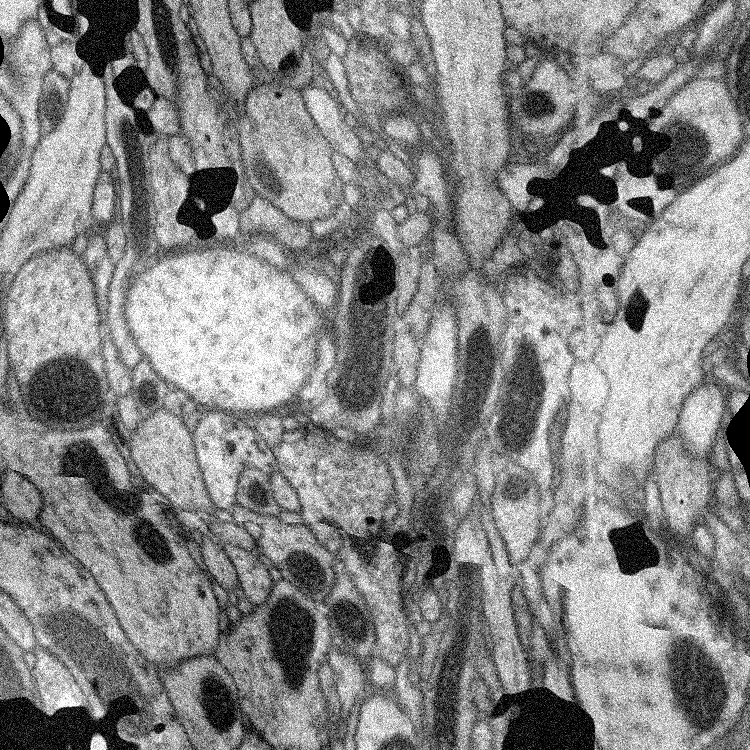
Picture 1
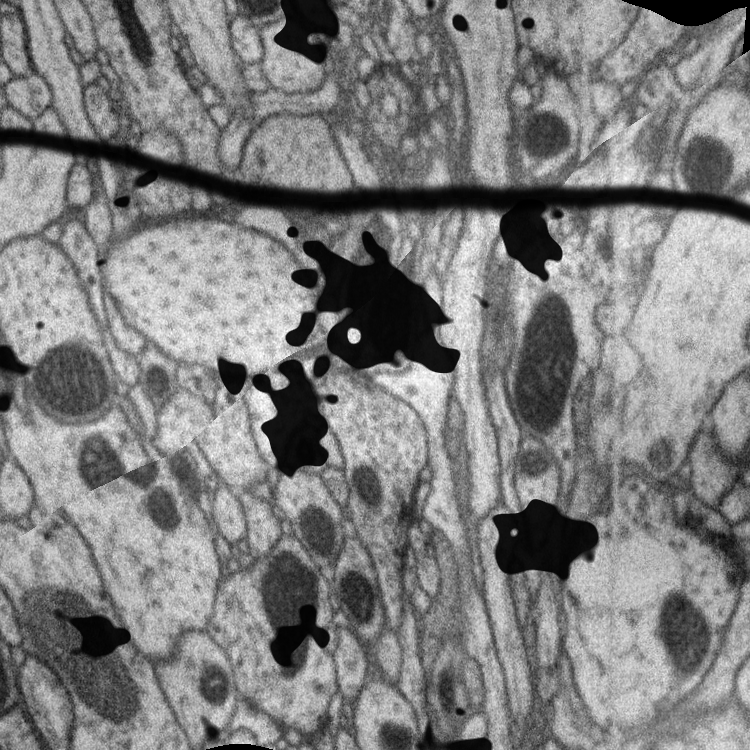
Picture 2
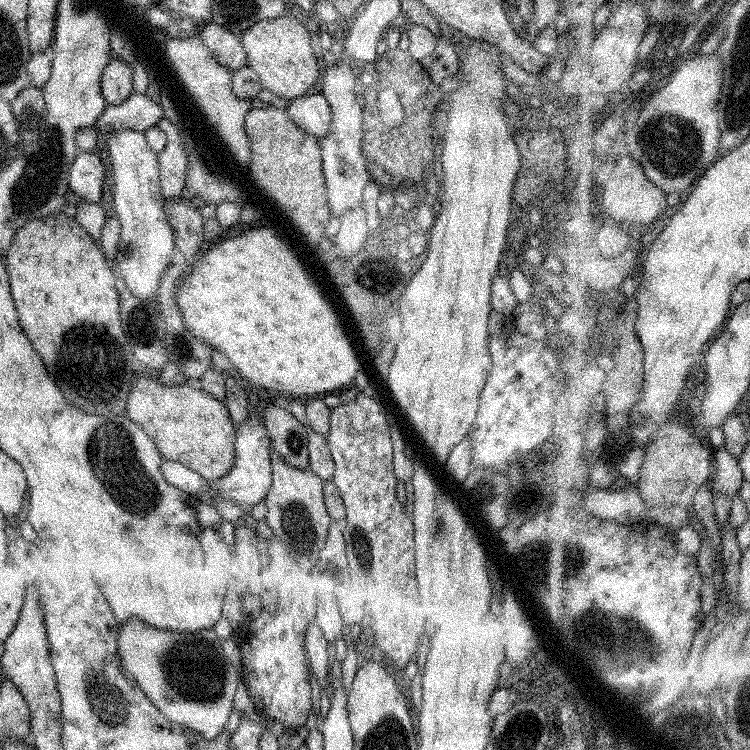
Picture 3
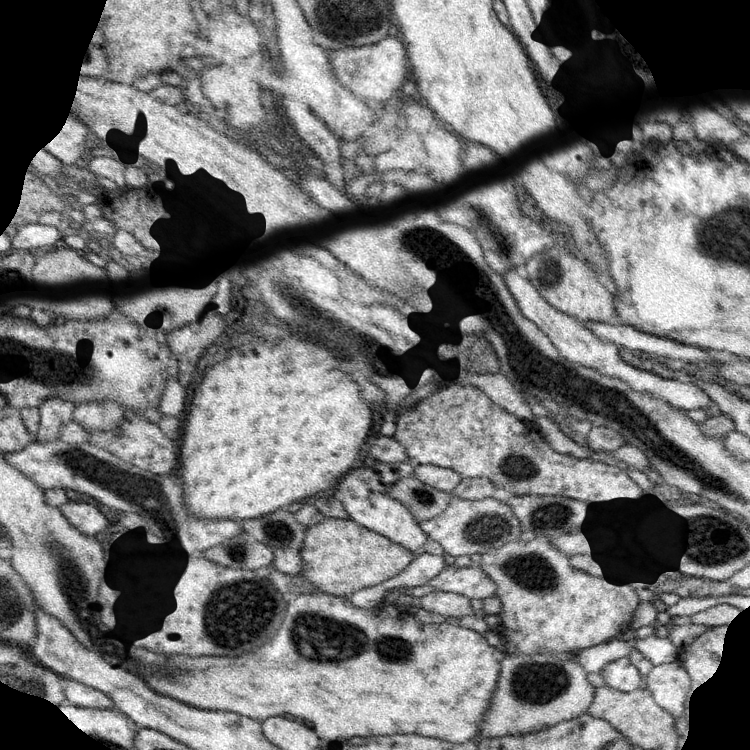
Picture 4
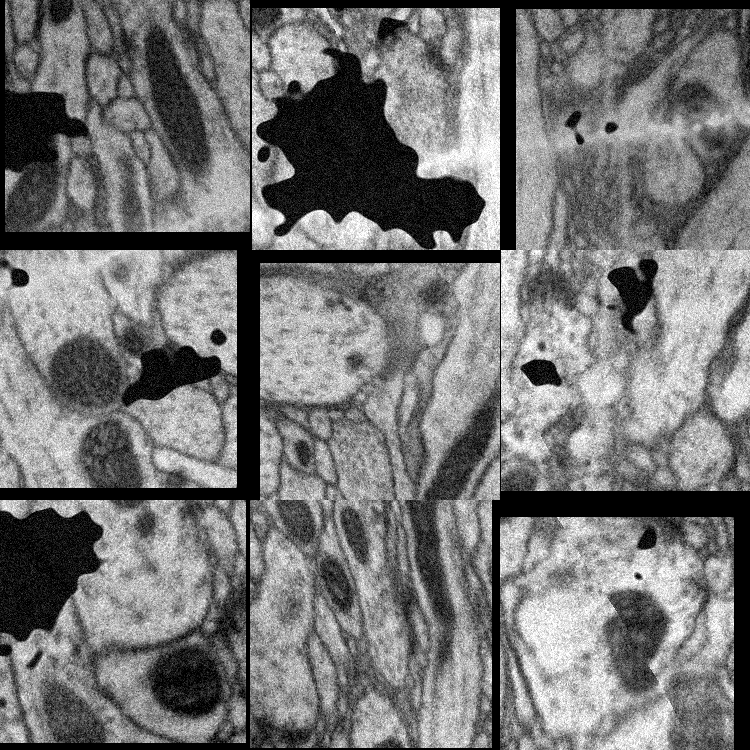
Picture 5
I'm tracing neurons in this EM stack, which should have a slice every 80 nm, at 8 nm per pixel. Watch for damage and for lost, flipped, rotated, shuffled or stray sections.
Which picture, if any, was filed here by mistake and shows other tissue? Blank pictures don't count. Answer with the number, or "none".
none

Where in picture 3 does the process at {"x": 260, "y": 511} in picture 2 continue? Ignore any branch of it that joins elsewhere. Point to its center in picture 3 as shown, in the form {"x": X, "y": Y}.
{"x": 247, "y": 543}

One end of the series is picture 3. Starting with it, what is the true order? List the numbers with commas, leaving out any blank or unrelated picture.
3, 5, 4, 1, 2

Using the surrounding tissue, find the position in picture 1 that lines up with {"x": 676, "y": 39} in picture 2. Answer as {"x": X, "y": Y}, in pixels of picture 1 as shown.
{"x": 684, "y": 24}

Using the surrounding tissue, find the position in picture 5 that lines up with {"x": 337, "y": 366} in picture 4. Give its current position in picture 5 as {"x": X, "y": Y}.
{"x": 363, "y": 366}

